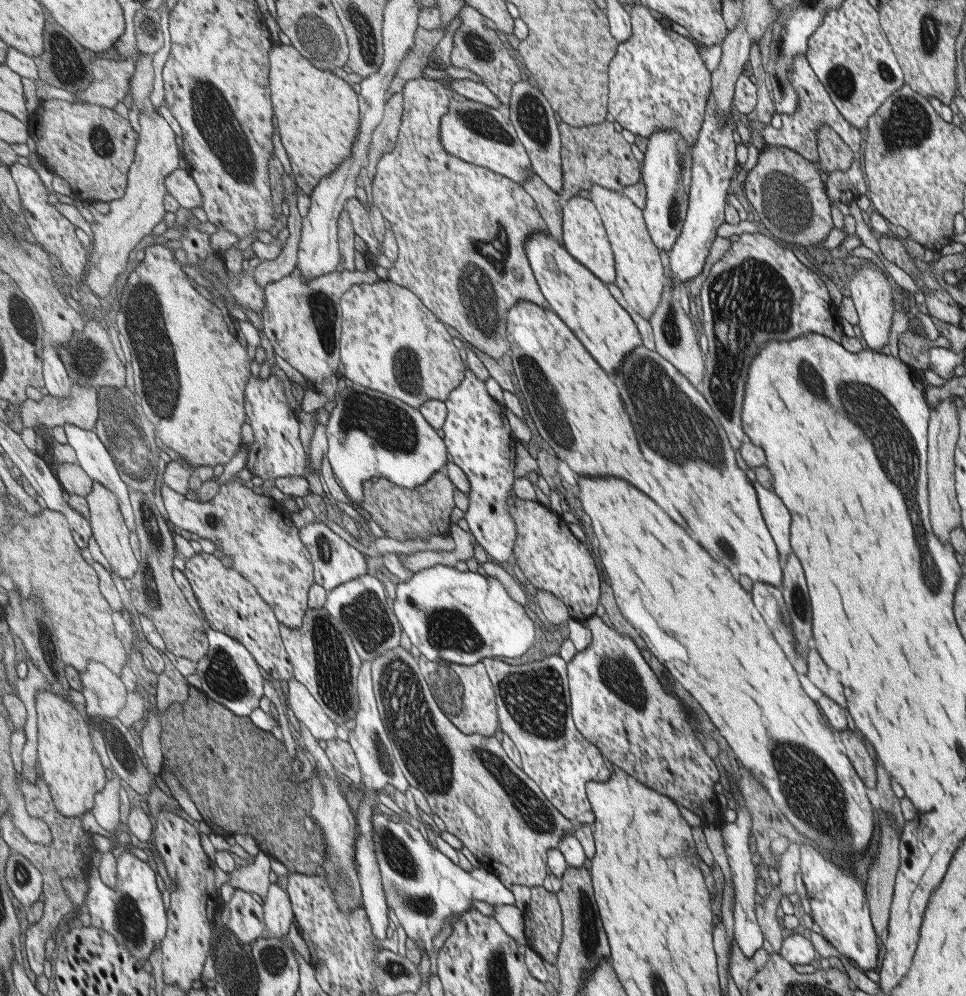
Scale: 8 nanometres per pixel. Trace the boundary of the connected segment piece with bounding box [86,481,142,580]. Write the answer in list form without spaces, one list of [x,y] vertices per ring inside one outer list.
[[[94,481],[94,489],[86,496],[86,499],[90,506],[90,521],[94,538],[101,547],[111,569],[122,578],[132,580],[142,567],[131,548],[131,531],[125,524],[118,496],[104,484]]]

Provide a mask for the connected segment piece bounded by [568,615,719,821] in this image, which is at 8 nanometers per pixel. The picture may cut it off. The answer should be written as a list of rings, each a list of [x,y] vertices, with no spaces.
[[[591,615],[586,623],[591,629],[590,647],[583,652],[578,651],[577,656],[568,663],[572,711],[578,729],[592,745],[598,747],[603,755],[614,762],[615,766],[644,783],[650,790],[658,791],[658,794],[666,795],[678,803],[687,810],[693,820],[715,820],[719,816],[717,802],[711,800],[711,796],[707,796],[713,794],[713,784],[709,780],[711,766],[713,776],[719,774],[715,770],[715,764],[709,760],[709,756],[697,742],[689,722],[685,720],[679,700],[663,692],[655,674],[643,662],[639,650],[627,636],[621,636],[613,628],[605,626],[596,615]]]

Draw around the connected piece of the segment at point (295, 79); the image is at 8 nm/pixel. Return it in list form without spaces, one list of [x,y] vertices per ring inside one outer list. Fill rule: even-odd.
[[[292,44],[273,47],[271,61],[271,100],[277,119],[280,142],[285,150],[295,184],[308,197],[319,180],[331,174],[343,160],[351,158],[351,148],[359,130],[359,98],[343,78],[323,72]],[[300,174],[307,174],[305,180]]]

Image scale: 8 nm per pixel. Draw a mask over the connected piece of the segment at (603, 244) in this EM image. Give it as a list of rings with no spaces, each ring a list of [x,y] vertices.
[[[574,196],[571,200],[567,200],[563,207],[564,210],[564,242],[566,249],[579,262],[582,262],[595,278],[599,278],[601,282],[615,283],[615,269],[613,253],[604,226],[599,216],[598,210],[593,206],[591,199]]]

